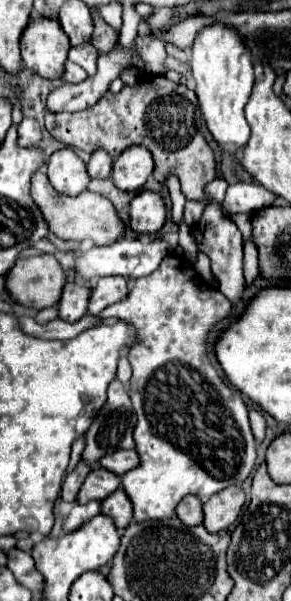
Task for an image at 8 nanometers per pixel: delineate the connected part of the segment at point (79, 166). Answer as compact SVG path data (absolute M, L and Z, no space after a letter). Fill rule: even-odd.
M62 148L48 160L48 180L56 192L76 196L86 190L90 176L78 154L72 148Z

